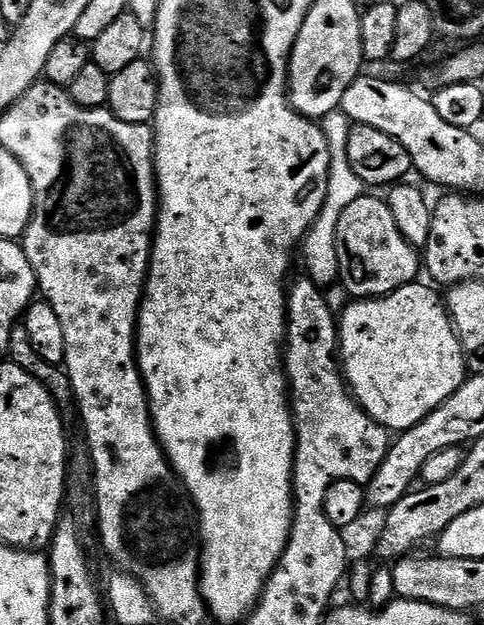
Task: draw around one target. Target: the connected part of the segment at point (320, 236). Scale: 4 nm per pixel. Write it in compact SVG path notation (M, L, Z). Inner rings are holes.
M341 111L329 113L320 121L324 135L328 139L330 148L330 178L328 179L328 195L324 199L324 207L320 215L312 223L312 227L306 232L306 238L302 240L300 254L306 260L305 276L314 281L320 287L325 287L324 296L328 307L336 315L342 314L350 306L350 292L339 283L340 259L336 255L336 227L340 227L340 215L356 199L364 196L364 186L360 175L352 171L352 163L348 163L348 135L352 128L352 122Z

